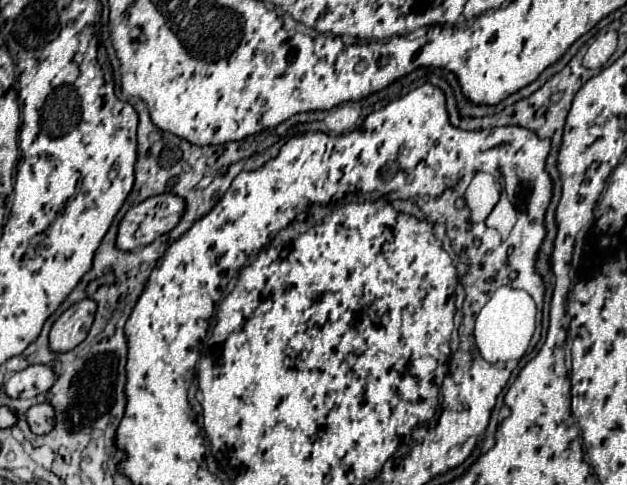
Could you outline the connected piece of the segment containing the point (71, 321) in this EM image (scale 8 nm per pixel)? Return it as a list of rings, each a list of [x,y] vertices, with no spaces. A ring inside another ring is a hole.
[[[91,298],[73,304],[55,320],[49,332],[49,346],[55,352],[73,350],[77,344],[81,344],[87,338],[95,322],[95,314],[97,314],[97,302]]]

